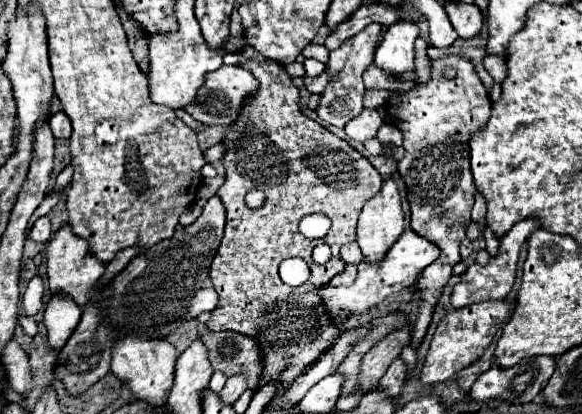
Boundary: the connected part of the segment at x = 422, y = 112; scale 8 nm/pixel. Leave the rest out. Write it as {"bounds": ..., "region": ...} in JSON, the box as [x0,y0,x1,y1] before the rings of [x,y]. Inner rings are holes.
{"bounds":[384,55,492,349],"region":[[[448,55],[444,59],[432,61],[432,75],[428,83],[416,85],[410,93],[392,95],[386,101],[384,121],[394,125],[404,135],[404,157],[398,161],[398,173],[406,183],[412,229],[432,243],[438,243],[442,249],[442,255],[430,267],[426,267],[418,279],[416,291],[420,293],[420,303],[410,343],[412,349],[418,349],[422,343],[432,319],[434,305],[452,277],[452,267],[460,261],[458,245],[466,237],[476,193],[470,171],[468,143],[472,133],[480,131],[490,119],[490,107],[492,103],[488,99],[488,91],[476,75],[470,59],[464,55]],[[448,67],[456,67],[458,71],[454,81],[442,77],[442,71]],[[460,77],[466,77],[466,83]]]}

